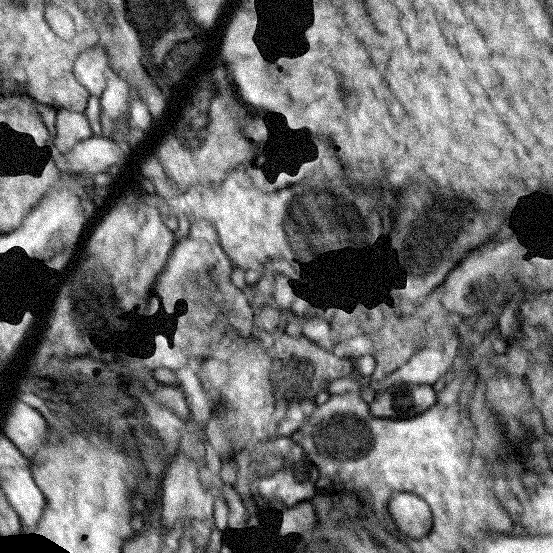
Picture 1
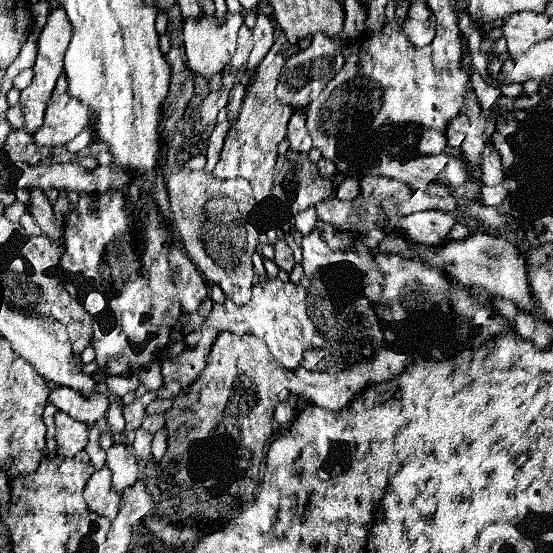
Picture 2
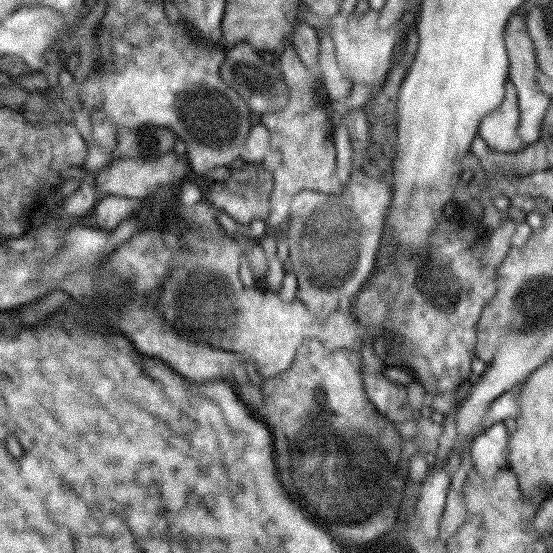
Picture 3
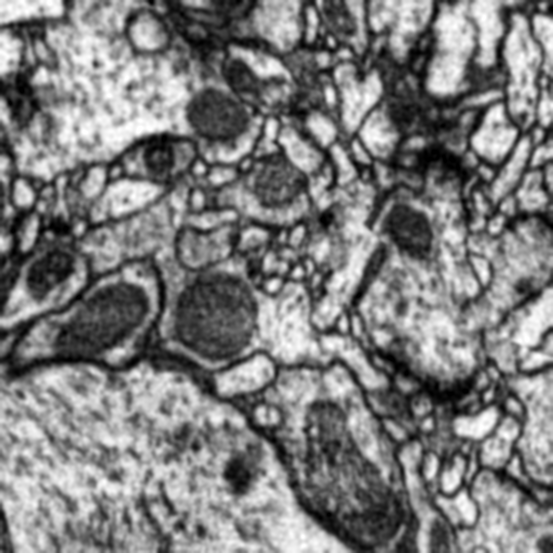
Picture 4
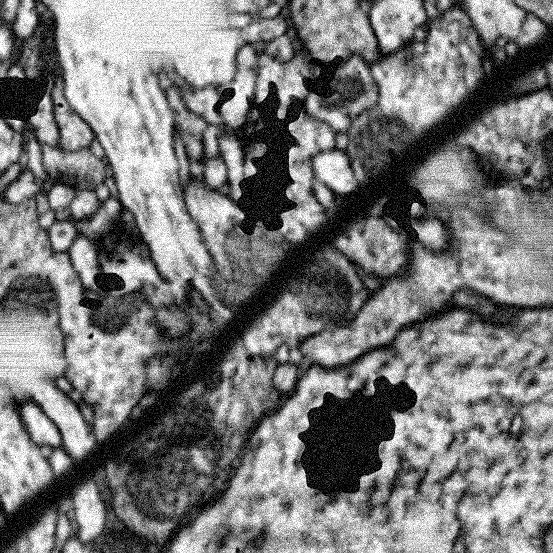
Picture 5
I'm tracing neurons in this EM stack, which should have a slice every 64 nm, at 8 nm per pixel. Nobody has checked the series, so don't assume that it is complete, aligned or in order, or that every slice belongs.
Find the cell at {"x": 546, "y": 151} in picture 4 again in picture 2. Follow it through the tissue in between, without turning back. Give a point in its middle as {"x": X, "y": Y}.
{"x": 19, "y": 149}

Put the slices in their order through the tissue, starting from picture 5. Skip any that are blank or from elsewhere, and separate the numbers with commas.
5, 3, 2, 1, 4

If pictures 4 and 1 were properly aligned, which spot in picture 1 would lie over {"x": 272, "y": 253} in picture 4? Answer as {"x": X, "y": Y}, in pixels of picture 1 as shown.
{"x": 288, "y": 303}

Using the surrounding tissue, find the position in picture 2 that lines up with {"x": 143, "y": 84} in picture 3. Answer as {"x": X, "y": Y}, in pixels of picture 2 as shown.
{"x": 414, "y": 81}

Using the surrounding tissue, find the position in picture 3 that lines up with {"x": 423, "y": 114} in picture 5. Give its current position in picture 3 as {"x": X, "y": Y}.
{"x": 174, "y": 82}

